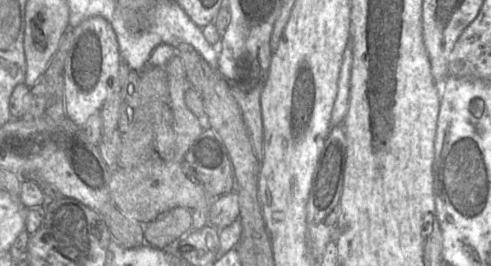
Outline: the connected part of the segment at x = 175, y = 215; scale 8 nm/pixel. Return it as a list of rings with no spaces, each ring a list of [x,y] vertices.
[[[175,207],[143,225],[144,243],[164,250],[191,230],[192,210]]]

